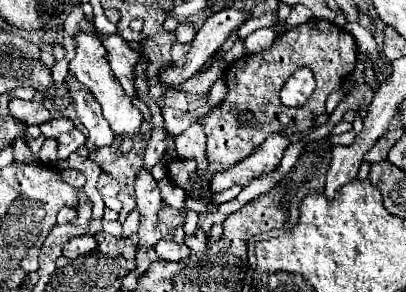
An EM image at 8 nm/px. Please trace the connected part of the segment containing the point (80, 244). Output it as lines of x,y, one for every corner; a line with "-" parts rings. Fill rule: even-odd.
81,235
81,237
73,237
65,243
63,247
63,255
69,257
69,259
75,259
79,255
85,255
85,253
91,253
93,249
97,247
97,241
93,235

